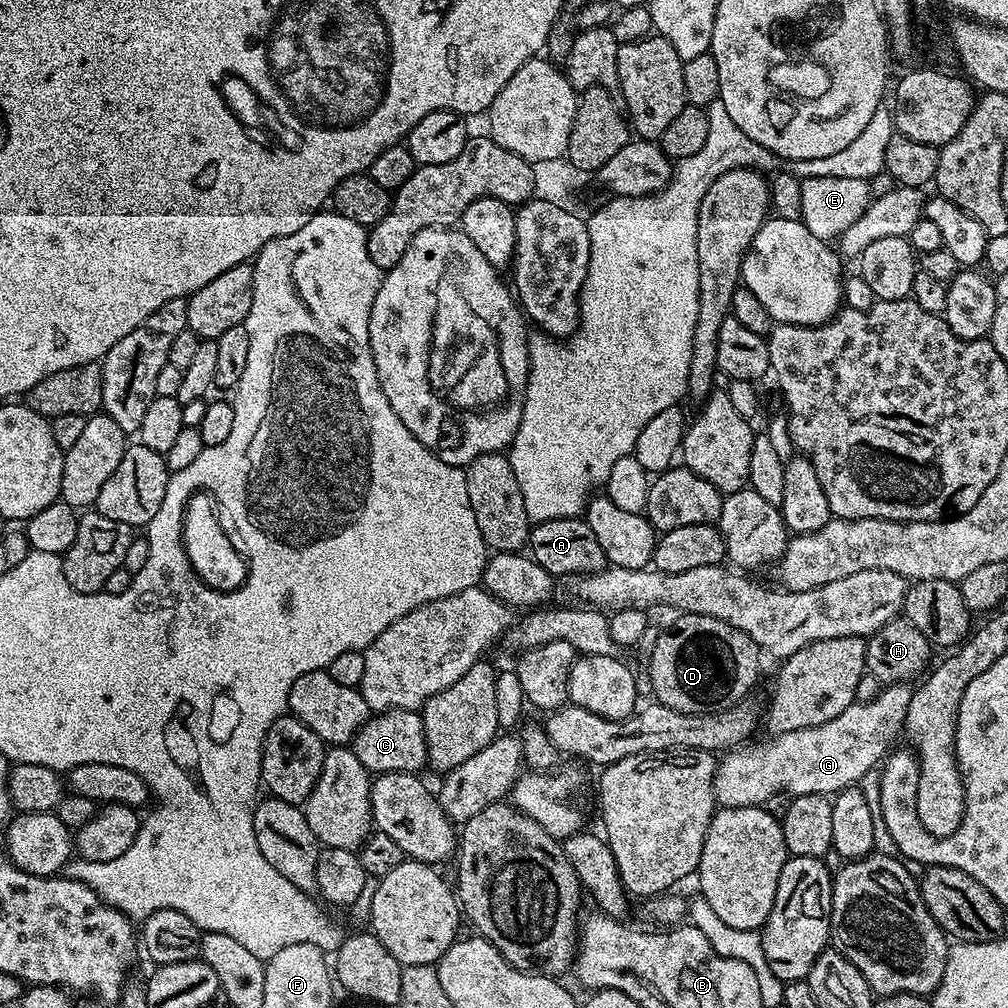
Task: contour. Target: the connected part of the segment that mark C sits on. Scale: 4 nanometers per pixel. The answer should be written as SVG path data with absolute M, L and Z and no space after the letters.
M389 708L386 712L371 715L352 739L352 753L368 768L369 773L411 772L423 773L429 763L428 743L424 733L424 718L419 711L411 708Z

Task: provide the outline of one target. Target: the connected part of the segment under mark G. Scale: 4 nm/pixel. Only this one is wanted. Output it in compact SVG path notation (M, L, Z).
M907 683L889 684L881 687L877 696L865 704L851 704L838 718L822 722L822 726L810 726L806 730L781 732L773 735L765 744L749 743L729 751L716 765L714 794L720 808L737 808L738 806L764 806L769 798L779 792L792 796L802 794L837 794L838 792L859 785L860 779L870 769L877 767L889 755L892 743L901 739L904 732L906 710L910 710L913 689Z

